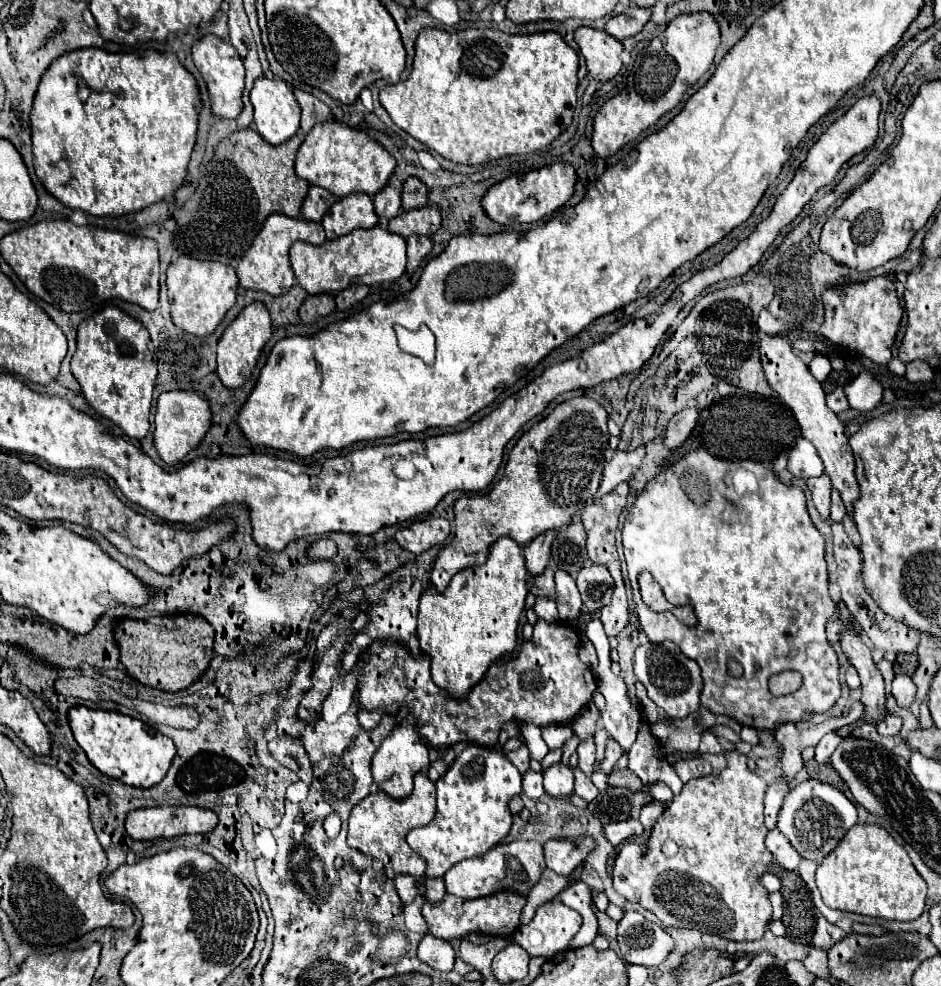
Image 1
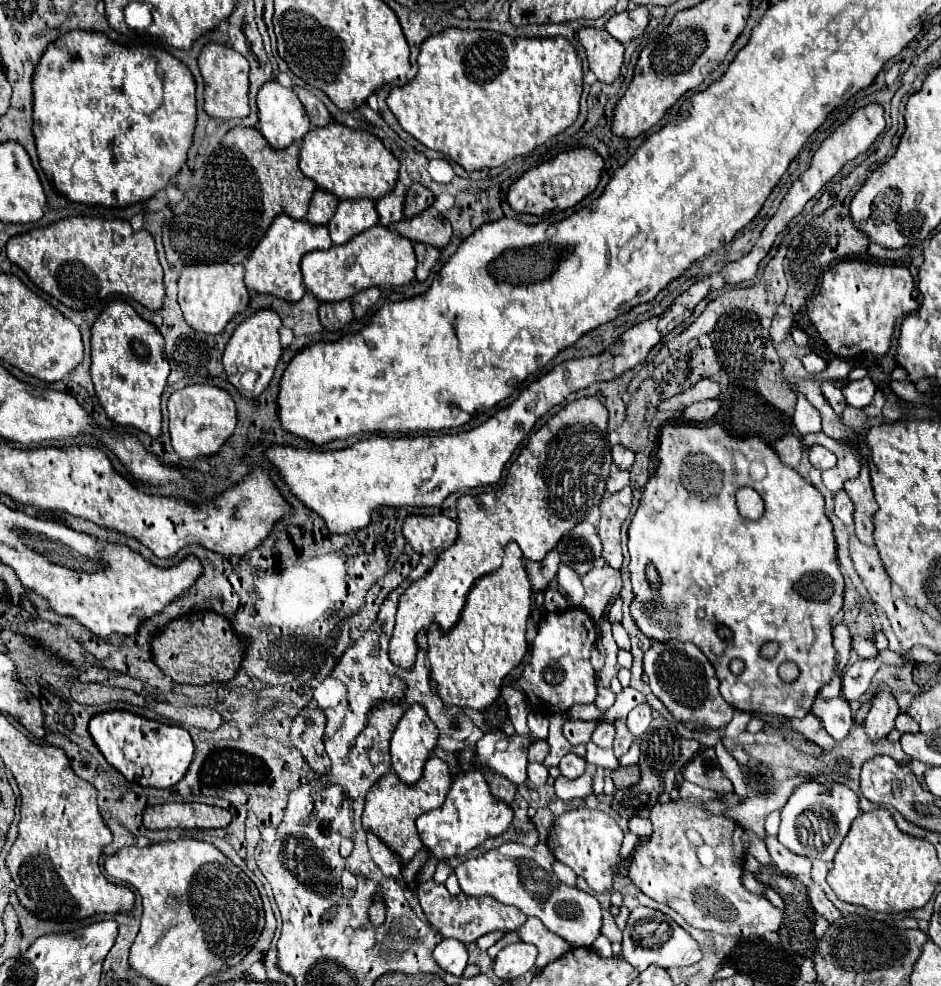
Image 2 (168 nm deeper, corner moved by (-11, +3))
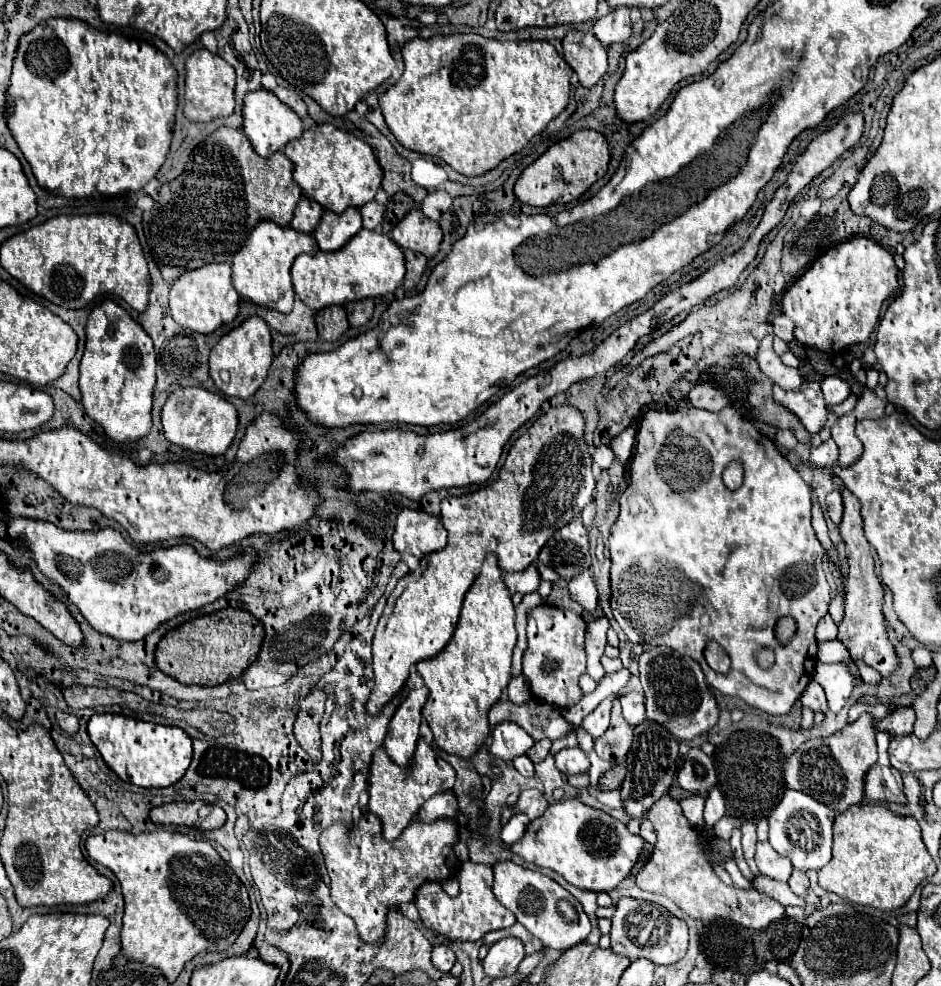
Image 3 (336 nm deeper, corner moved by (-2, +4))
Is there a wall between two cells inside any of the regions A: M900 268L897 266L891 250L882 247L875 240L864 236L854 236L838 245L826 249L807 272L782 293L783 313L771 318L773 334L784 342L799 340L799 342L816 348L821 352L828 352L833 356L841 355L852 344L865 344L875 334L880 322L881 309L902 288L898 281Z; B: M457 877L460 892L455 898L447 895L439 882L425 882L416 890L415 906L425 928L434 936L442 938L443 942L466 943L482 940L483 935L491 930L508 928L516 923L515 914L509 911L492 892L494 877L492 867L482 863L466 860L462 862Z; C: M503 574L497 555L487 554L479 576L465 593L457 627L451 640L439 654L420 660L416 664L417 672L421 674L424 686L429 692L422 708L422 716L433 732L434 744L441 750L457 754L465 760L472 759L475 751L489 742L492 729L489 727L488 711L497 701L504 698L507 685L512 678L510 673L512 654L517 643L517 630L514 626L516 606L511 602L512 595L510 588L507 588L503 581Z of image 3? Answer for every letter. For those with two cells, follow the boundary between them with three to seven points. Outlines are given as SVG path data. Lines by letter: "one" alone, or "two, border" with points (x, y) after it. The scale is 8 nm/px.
A: two, border (783, 312), (794, 325), (793, 336), (795, 338)
B: one
C: one

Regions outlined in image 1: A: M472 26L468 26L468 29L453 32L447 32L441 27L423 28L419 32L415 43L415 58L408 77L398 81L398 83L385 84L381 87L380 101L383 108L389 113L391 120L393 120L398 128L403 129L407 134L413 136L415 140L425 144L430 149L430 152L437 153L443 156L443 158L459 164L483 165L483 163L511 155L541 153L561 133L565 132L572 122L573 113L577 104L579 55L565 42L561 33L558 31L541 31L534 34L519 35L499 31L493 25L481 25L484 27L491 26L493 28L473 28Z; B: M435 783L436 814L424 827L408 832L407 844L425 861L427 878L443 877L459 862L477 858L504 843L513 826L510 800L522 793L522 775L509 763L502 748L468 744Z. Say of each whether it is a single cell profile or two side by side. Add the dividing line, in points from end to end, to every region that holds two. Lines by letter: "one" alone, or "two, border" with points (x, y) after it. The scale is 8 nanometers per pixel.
A: one
B: one

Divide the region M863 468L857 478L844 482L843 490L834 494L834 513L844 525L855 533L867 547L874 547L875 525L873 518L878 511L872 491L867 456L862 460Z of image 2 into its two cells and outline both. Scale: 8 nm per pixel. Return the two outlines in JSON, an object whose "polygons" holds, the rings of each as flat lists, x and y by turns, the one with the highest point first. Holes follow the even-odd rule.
{"polygons":[[[867,456,862,460,863,468,857,478,844,482,843,491,848,494,853,503,853,520,854,530,858,540,867,547,874,547,874,530,875,525,873,518,878,511,879,506,876,504,876,498,872,491,870,480,869,466]],[[843,490,838,491,838,493,834,494,834,513,836,517,843,521,844,525,851,530,854,530,854,520,853,520,853,503,848,497,848,494]]]}

